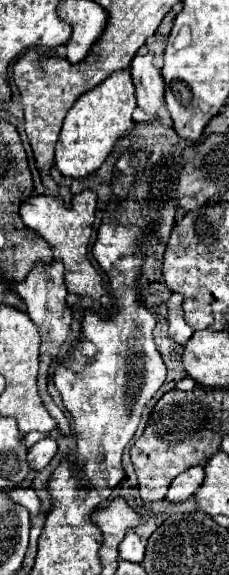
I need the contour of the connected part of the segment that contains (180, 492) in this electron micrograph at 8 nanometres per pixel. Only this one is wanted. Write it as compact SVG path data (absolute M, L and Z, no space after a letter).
M194 466L194 468L186 470L184 474L180 474L172 480L166 500L168 502L186 502L188 498L192 498L196 494L202 480L204 480L204 466Z

